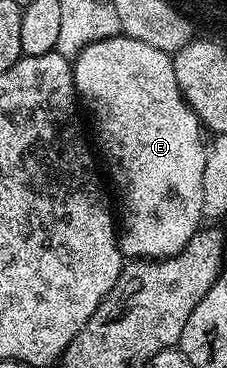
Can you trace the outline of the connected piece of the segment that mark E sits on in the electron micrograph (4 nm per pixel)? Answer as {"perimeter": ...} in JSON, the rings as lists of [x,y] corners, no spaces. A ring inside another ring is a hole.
{"perimeter":[[[121,34],[112,36],[108,40],[95,40],[92,44],[87,44],[74,61],[74,75],[79,99],[82,101],[83,107],[84,104],[88,107],[88,112],[92,115],[92,124],[96,127],[96,136],[100,139],[100,148],[104,151],[105,158],[108,159],[109,170],[116,175],[116,184],[120,187],[121,198],[124,199],[124,224],[122,220],[122,227],[118,232],[121,252],[133,261],[162,260],[165,256],[178,254],[188,245],[192,235],[200,231],[202,221],[205,219],[204,203],[202,202],[202,174],[204,173],[206,144],[205,141],[200,141],[200,132],[202,133],[200,119],[192,113],[192,109],[188,107],[184,95],[180,92],[174,74],[172,57],[146,42],[138,42],[134,38]]]}

